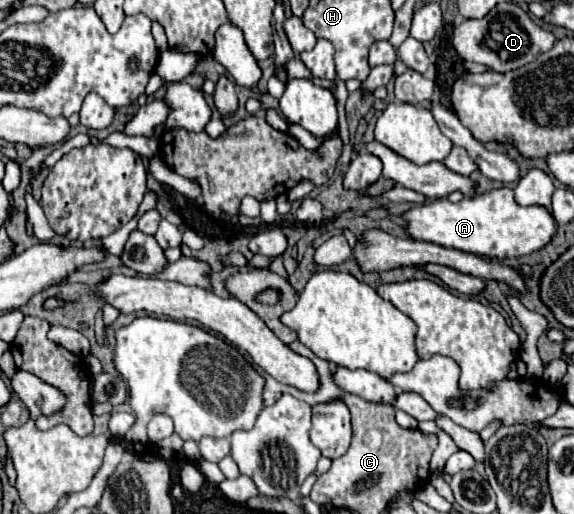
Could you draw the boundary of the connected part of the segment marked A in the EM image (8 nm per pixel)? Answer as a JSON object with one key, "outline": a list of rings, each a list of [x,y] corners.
{"outline":[[[507,187],[493,189],[475,197],[463,197],[459,203],[451,203],[449,199],[435,199],[427,205],[407,209],[403,213],[403,219],[405,233],[413,239],[437,243],[489,259],[511,259],[539,251],[551,241],[557,229],[547,209],[539,209],[537,205],[517,205],[513,199],[513,191]]]}

